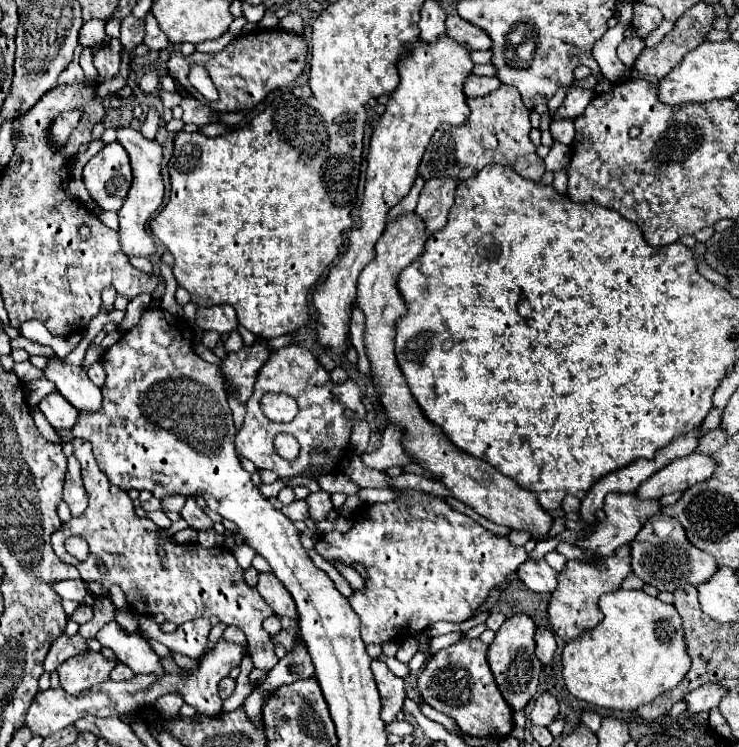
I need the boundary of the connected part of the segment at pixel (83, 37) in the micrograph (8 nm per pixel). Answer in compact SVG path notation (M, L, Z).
M89 19L83 23L79 31L79 43L83 47L99 47L105 41L105 21L101 19Z

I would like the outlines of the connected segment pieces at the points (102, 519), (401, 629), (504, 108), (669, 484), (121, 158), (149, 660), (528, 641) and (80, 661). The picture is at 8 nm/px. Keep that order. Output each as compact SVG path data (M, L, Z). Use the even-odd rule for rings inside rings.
M75 439L73 449L73 455L81 463L81 475L89 495L89 507L81 517L69 519L59 531L53 533L51 543L55 555L61 557L61 561L65 563L75 565L83 581L97 581L105 587L105 591L109 591L111 585L119 585L127 595L129 607L133 607L139 615L161 613L165 621L171 621L175 625L183 625L185 621L197 617L215 615L225 625L237 625L247 635L253 665L257 669L271 671L279 659L269 641L269 633L265 633L261 623L263 619L273 615L273 609L269 609L257 589L245 585L243 569L237 565L233 553L221 545L203 549L197 543L177 545L173 537L159 539L159 527L147 517L137 517L129 495L123 489L117 489L105 477L105 473L101 473L91 453L89 441ZM71 535L81 535L89 543L89 557L85 561L79 561L65 551L63 543ZM159 543L165 549L163 559L157 555ZM97 561L103 561L103 565L107 567L105 575L95 571Z
M397 491L399 497L389 503L365 505L355 517L347 533L329 531L319 537L315 551L329 563L341 561L349 567L355 563L367 571L365 587L347 597L349 605L361 619L361 639L365 645L383 645L401 637L417 635L437 621L461 623L475 615L489 595L489 589L501 583L509 573L517 571L527 561L523 547L515 547L507 537L495 537L471 517L453 511L445 499L423 491Z
M501 85L497 91L489 93L487 97L467 99L471 109L471 117L463 125L441 125L421 159L419 173L425 179L433 175L453 175L459 181L477 175L477 171L489 163L509 165L521 177L529 181L539 181L545 173L545 163L535 153L535 145L529 141L529 109L523 105L521 95L513 87Z
M691 453L669 463L665 469L659 469L649 481L643 481L637 489L639 499L661 499L669 493L683 493L689 485L701 483L713 475L715 461L709 455Z
M113 141L107 143L83 169L83 183L93 201L105 211L119 211L131 183L131 165L125 149Z
M111 621L105 627L101 627L95 639L103 647L109 647L121 663L133 669L133 673L155 673L155 675L165 673L159 663L159 657L149 647L147 639L139 633L123 631L117 621Z
M517 613L501 625L501 629L495 635L495 641L487 649L487 663L493 671L495 683L497 683L501 695L505 697L505 701L513 713L525 709L525 705L529 703L529 699L537 691L541 661L535 655L535 639L533 639L535 629L537 629L537 625L533 623L533 619L529 615Z
M87 651L83 655L67 659L57 667L59 683L71 695L81 693L85 689L109 681L109 673L115 667L115 663L117 661L109 661L101 653Z

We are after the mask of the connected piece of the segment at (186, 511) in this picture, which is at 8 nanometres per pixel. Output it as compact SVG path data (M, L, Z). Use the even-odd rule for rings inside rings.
M187 497L185 507L181 509L181 517L189 523L191 529L207 529L213 525L213 521L207 517L207 513L195 503L195 497Z

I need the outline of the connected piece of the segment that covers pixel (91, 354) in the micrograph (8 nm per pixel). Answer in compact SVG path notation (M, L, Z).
M91 345L89 349L87 349L87 355L85 355L85 359L83 359L83 367L85 365L93 365L95 361L101 361L101 357L103 357L103 347L101 345Z

